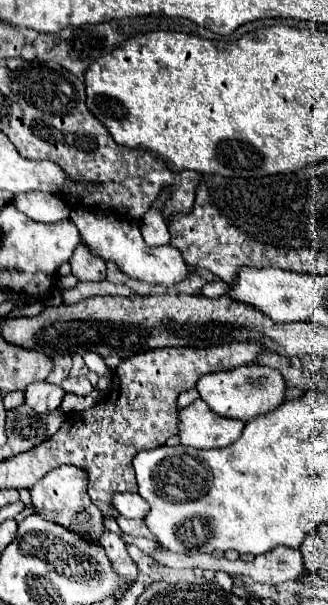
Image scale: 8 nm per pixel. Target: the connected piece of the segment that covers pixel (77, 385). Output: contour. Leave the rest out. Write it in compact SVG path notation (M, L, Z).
M78 376L78 378L66 378L66 380L62 382L62 388L64 388L66 392L76 394L76 396L88 396L88 394L94 390L94 386L90 384L90 380L88 380L86 376Z

